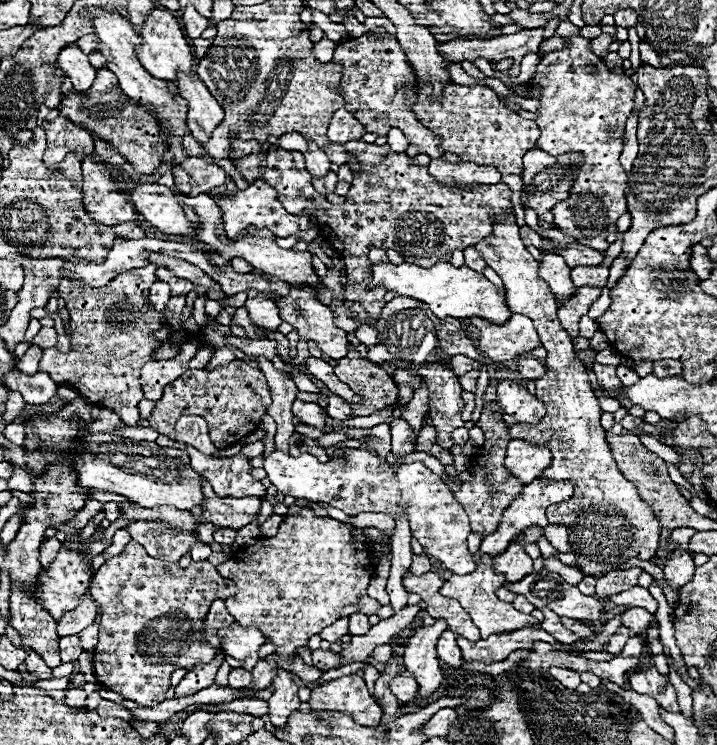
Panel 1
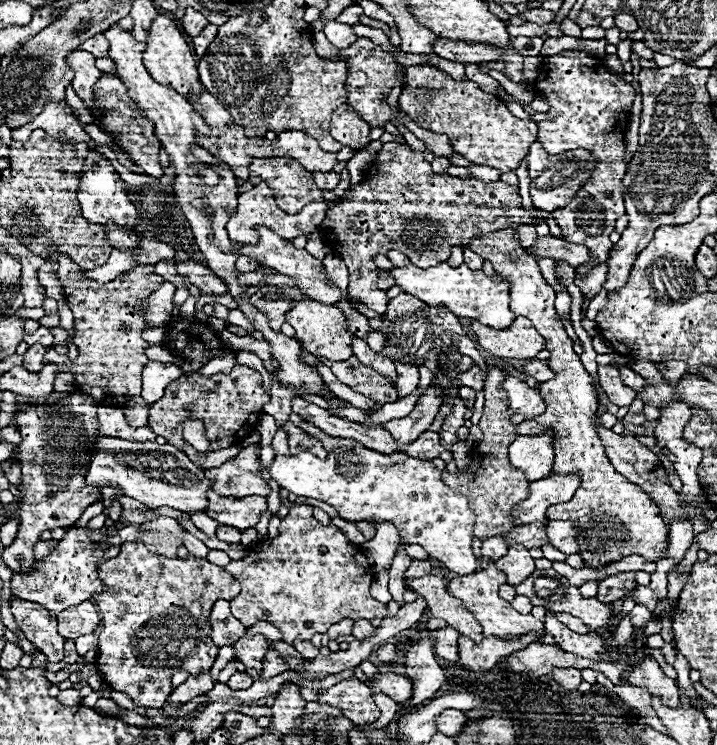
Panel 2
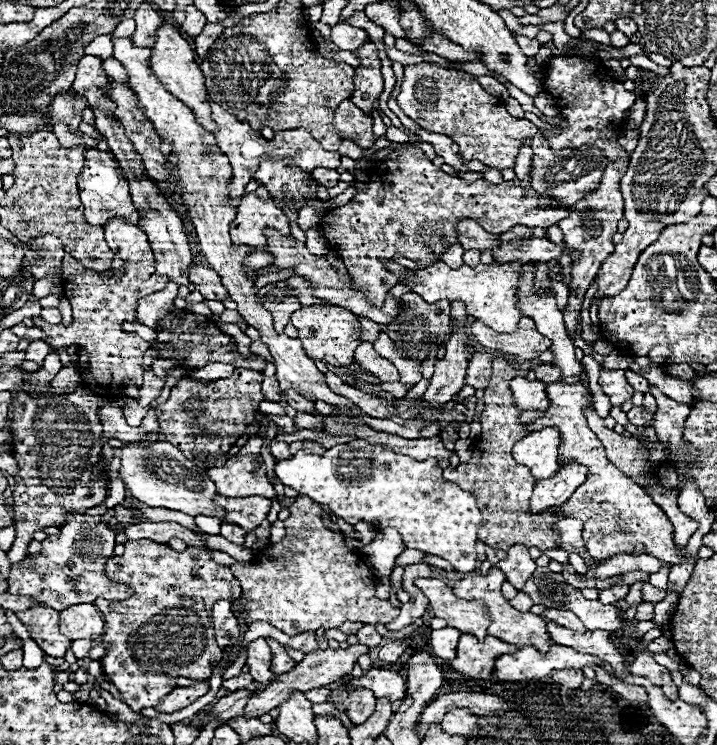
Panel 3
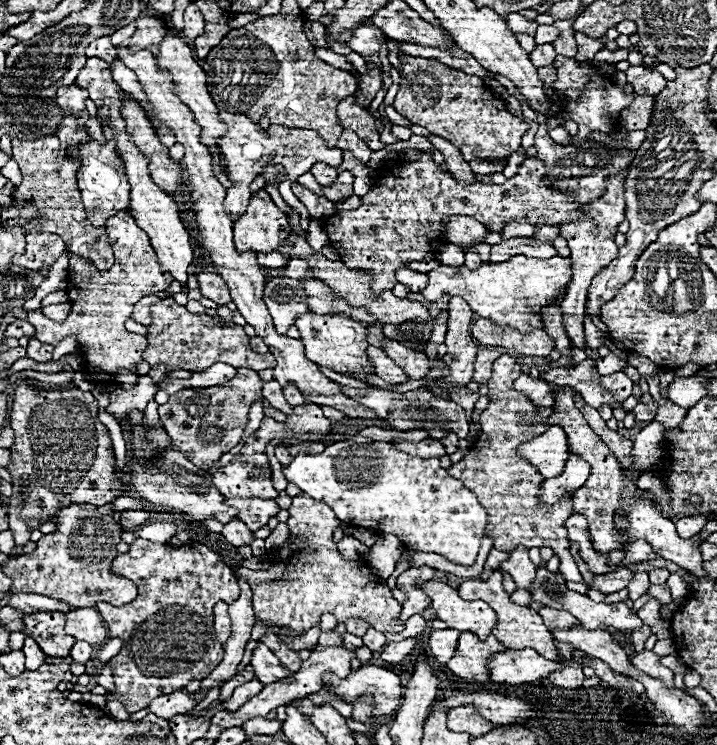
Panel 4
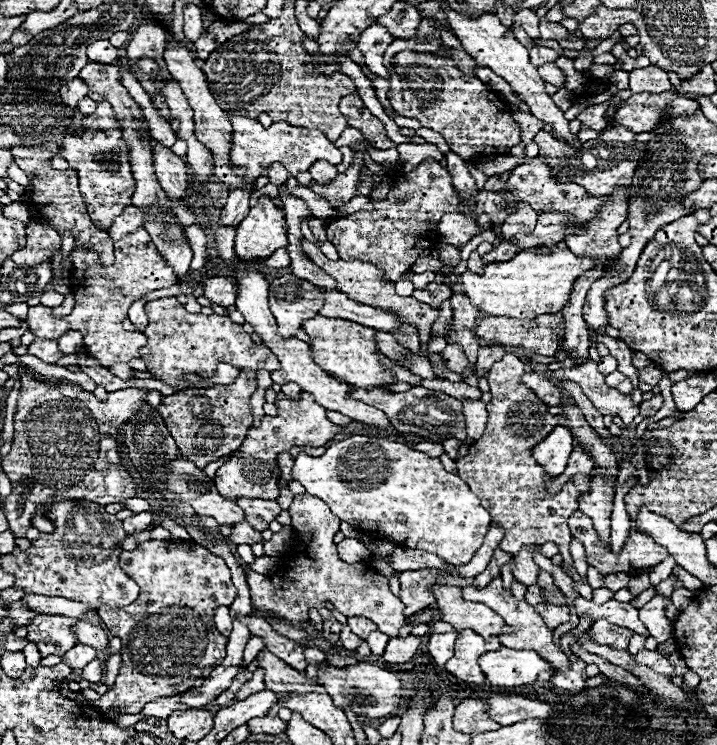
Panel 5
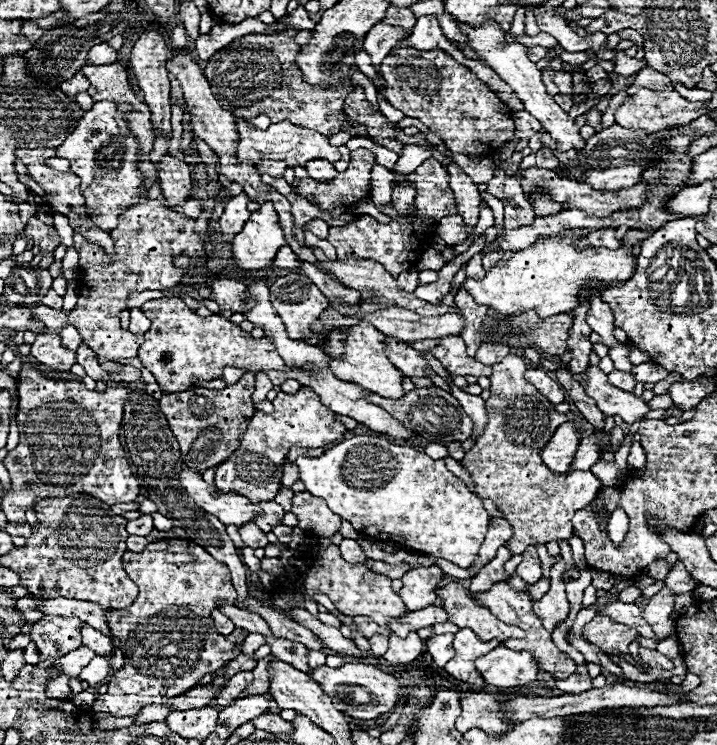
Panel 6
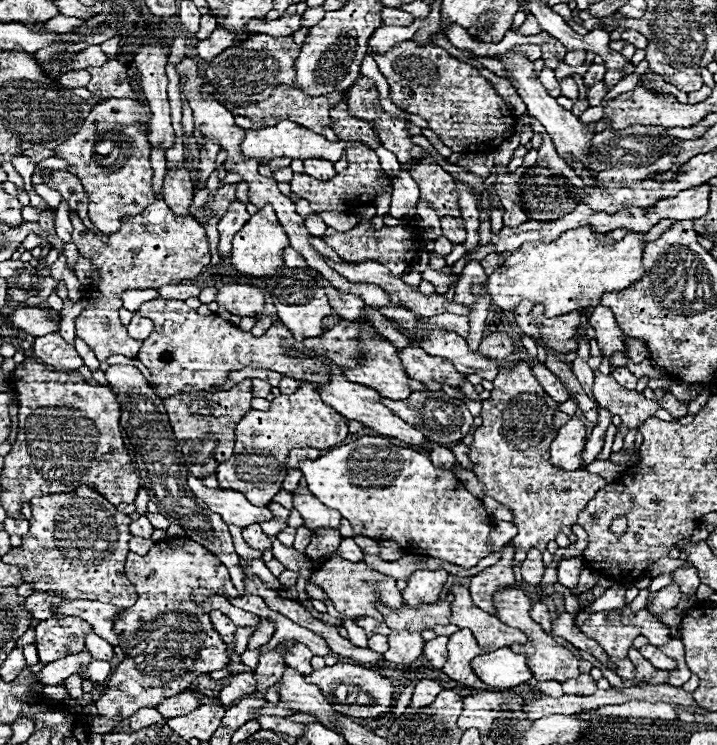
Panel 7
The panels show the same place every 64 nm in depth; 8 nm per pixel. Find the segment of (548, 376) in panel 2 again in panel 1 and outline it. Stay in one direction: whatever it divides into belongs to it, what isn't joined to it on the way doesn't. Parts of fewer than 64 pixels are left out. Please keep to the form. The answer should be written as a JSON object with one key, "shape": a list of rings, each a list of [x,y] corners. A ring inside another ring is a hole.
{"shape":[[[532,356],[518,358],[518,360],[520,360],[520,372],[524,374],[524,378],[538,380],[538,378],[544,378],[546,376],[546,366],[540,360],[536,360]]]}

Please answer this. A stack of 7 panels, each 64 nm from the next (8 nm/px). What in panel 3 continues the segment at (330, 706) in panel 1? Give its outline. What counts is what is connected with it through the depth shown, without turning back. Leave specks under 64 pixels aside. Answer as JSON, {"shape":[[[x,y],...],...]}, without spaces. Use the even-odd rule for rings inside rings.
{"shape":[[[338,688],[332,692],[332,700],[342,702],[348,708],[348,718],[354,724],[364,724],[370,718],[370,714],[376,710],[376,698],[366,688],[360,688],[354,692]]]}

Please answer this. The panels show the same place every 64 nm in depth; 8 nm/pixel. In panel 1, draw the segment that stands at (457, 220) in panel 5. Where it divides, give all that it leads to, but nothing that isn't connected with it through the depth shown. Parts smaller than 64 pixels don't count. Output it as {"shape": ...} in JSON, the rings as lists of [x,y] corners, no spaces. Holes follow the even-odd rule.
{"shape":[[[506,216],[506,222],[500,222],[496,230],[486,240],[474,244],[474,248],[482,252],[482,258],[488,262],[488,266],[492,266],[502,278],[508,296],[508,308],[516,314],[528,316],[534,322],[542,346],[548,350],[544,360],[548,377],[535,381],[536,396],[544,400],[546,416],[538,426],[514,424],[510,428],[512,439],[524,438],[528,442],[548,444],[552,452],[552,464],[546,472],[542,472],[542,480],[570,480],[576,484],[570,500],[552,504],[546,510],[548,522],[562,522],[566,528],[570,528],[570,544],[574,554],[580,556],[576,566],[584,574],[602,576],[610,570],[618,570],[618,566],[630,558],[652,560],[660,544],[662,526],[654,516],[652,506],[640,498],[638,488],[628,482],[614,464],[604,430],[600,426],[602,410],[590,386],[588,372],[572,350],[570,334],[558,322],[556,298],[548,284],[538,276],[538,262],[530,256],[520,240],[516,216]]]}

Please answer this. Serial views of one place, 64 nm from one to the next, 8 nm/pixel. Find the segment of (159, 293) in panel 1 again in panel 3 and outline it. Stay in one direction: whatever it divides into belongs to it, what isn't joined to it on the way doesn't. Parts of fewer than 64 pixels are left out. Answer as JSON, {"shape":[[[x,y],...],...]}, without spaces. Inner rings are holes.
{"shape":[[[170,282],[170,284],[166,284],[166,288],[162,292],[154,292],[150,296],[144,296],[142,300],[138,300],[136,320],[140,324],[154,328],[154,324],[166,314],[166,308],[170,308],[174,298],[178,296],[178,288],[180,288],[178,284]]]}

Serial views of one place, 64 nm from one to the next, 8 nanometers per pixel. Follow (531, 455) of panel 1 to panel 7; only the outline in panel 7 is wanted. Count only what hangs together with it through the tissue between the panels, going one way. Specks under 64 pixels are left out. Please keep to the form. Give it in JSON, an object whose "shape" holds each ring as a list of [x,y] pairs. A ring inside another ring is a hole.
{"shape":[[[574,416],[566,426],[560,428],[556,440],[550,446],[552,464],[562,470],[580,470],[586,438],[588,434],[584,422]]]}

